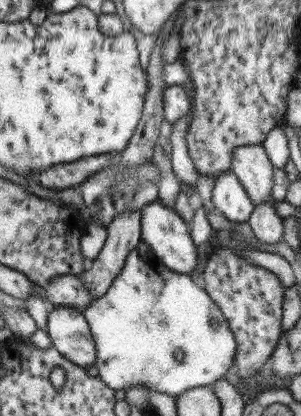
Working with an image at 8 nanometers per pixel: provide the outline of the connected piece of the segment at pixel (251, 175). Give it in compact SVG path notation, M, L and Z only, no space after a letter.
M261 144L234 148L232 158L230 158L229 170L236 175L236 178L240 181L240 184L242 184L248 198L255 207L260 206L260 204L273 203L270 190L272 190L274 167L272 167L272 162L268 160L268 155L266 155L266 151L264 151L264 147L262 147Z

